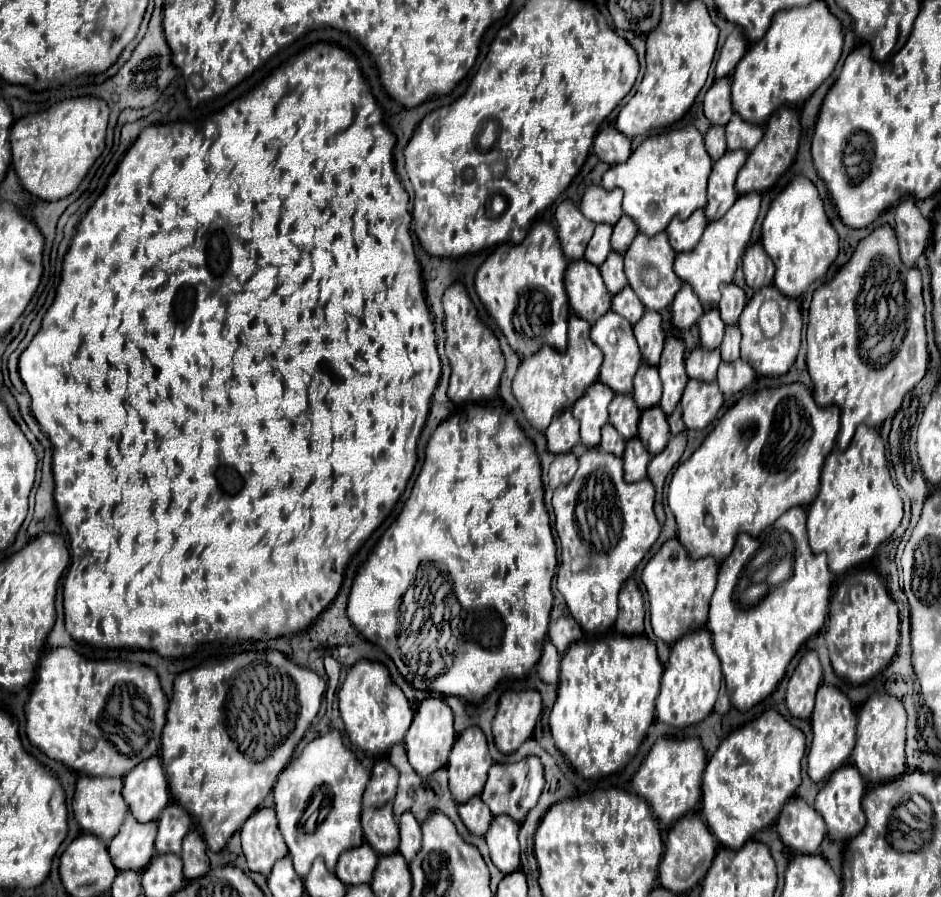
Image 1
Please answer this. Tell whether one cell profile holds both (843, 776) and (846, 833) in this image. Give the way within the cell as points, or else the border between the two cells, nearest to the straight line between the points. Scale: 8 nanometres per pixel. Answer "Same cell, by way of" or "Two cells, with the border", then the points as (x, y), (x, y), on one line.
Same cell, by way of (829, 795), (835, 822)

